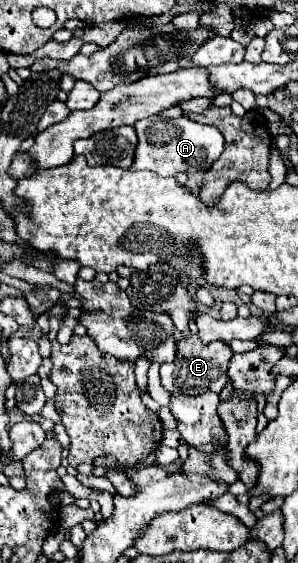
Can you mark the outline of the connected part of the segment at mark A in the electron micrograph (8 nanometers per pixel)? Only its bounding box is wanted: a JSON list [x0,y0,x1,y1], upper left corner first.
[130,116,224,176]

